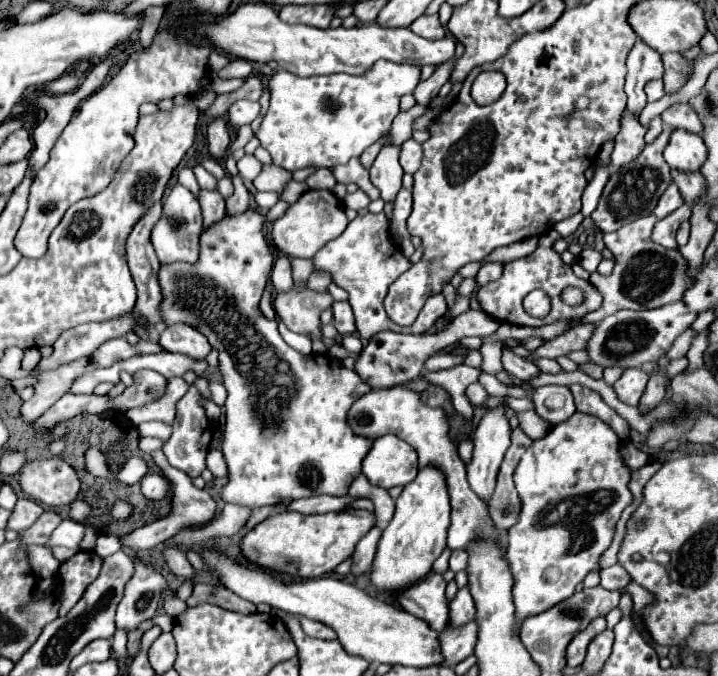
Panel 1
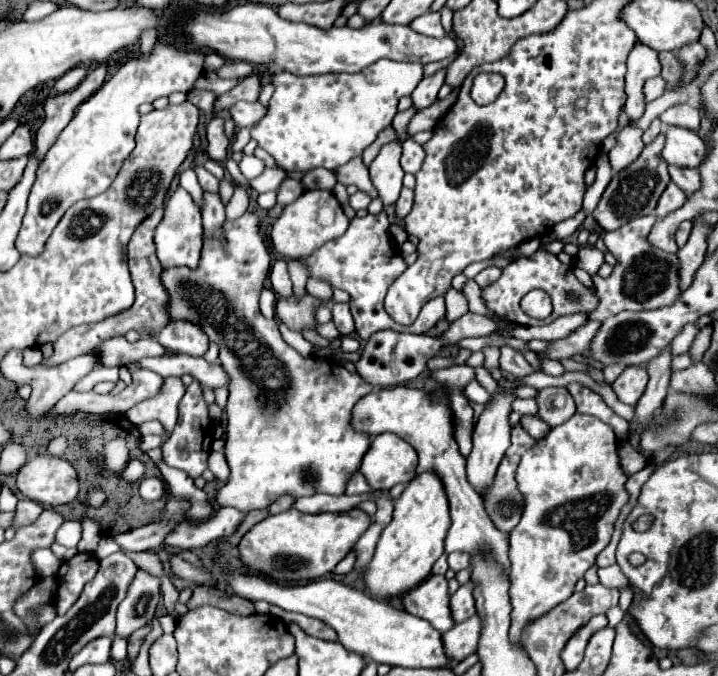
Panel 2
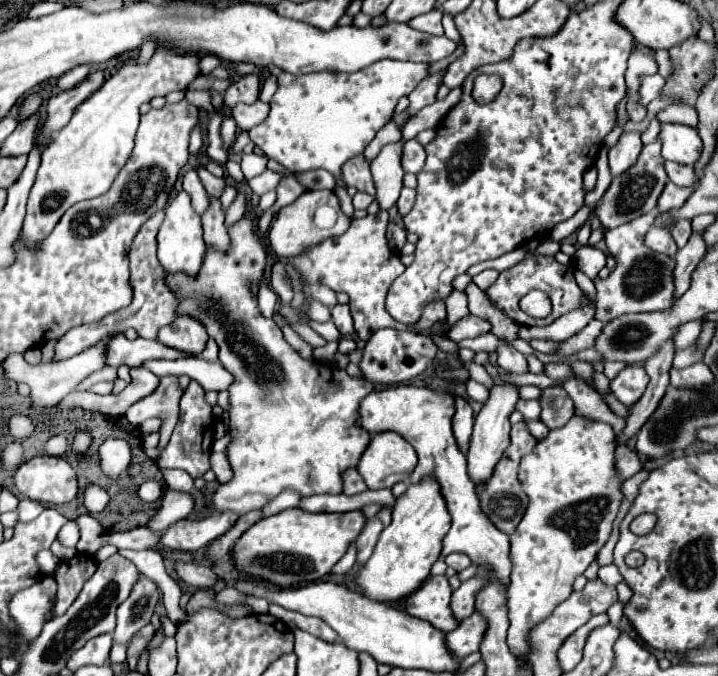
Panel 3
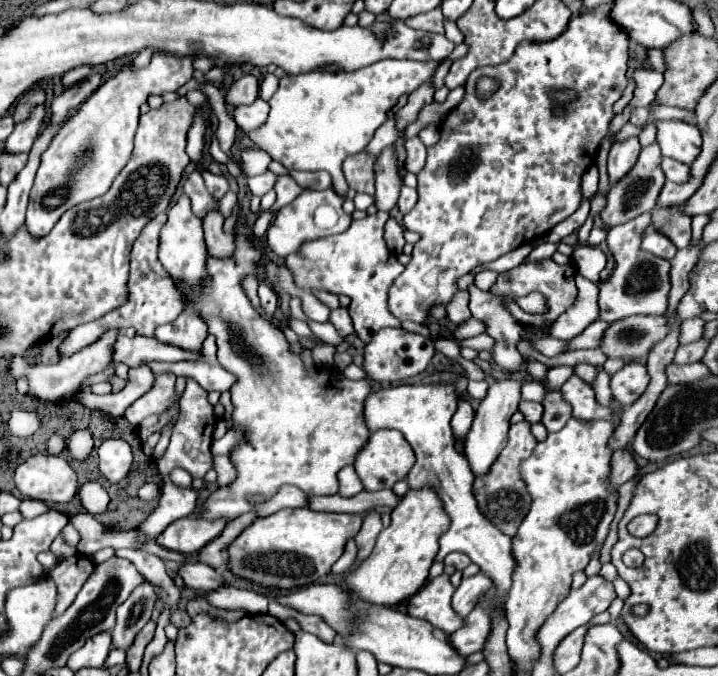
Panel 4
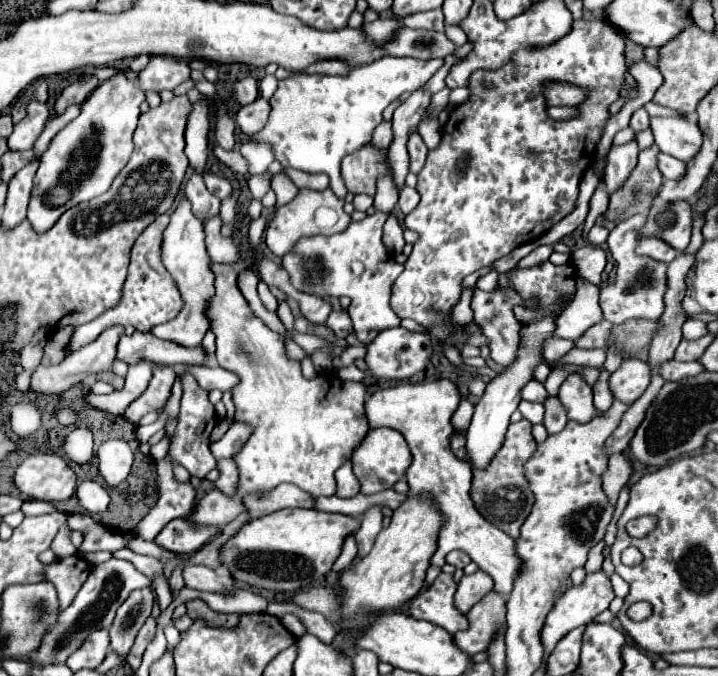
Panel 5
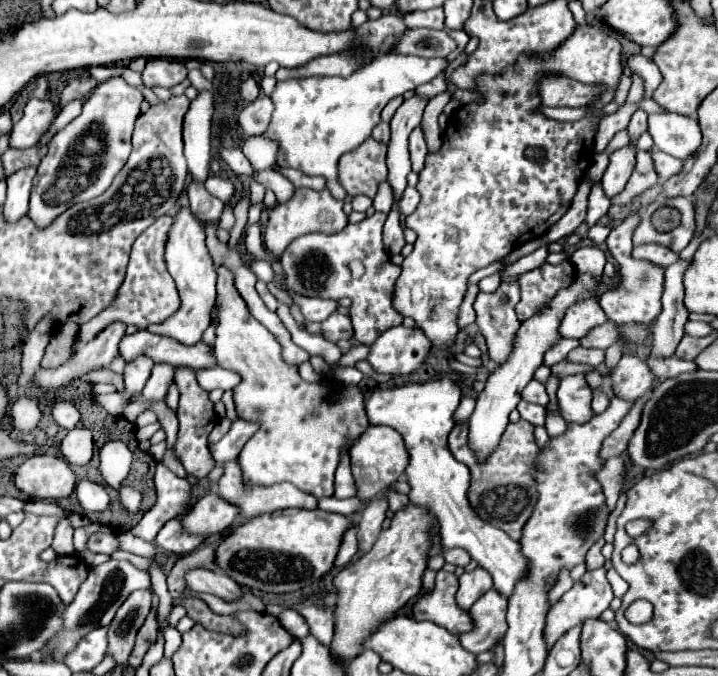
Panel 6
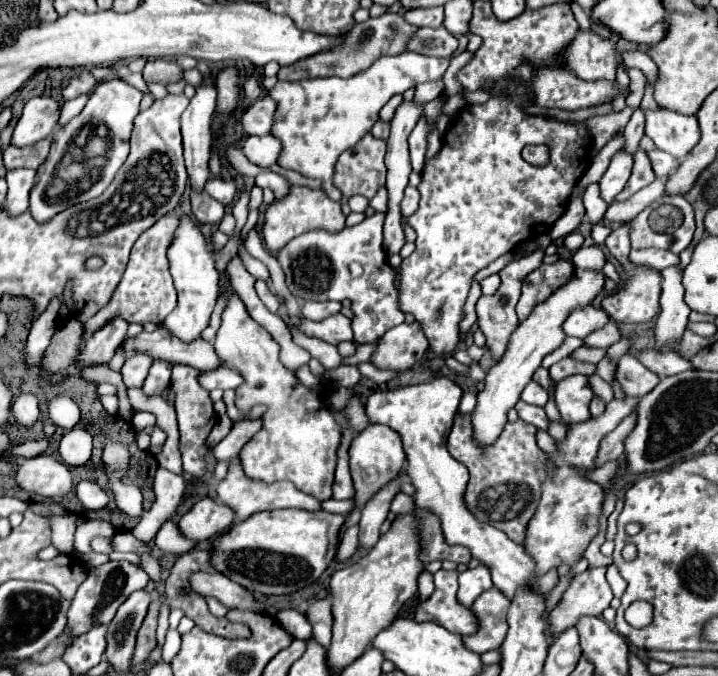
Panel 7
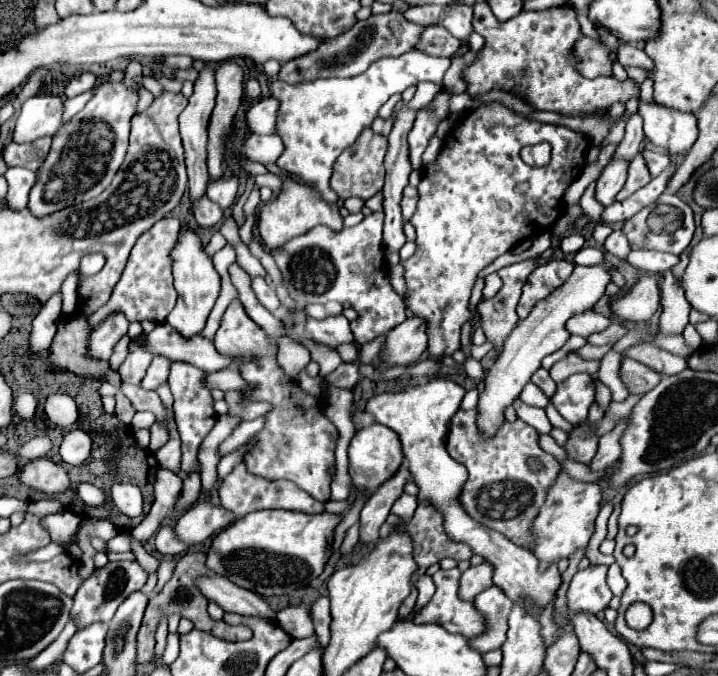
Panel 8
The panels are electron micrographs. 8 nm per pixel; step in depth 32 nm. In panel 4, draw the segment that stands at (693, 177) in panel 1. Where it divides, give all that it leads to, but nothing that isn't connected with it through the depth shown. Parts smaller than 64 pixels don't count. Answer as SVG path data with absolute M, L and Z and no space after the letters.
M662 156L662 164L660 166L662 166L662 170L664 170L664 174L666 174L668 180L672 180L672 182L684 182L684 180L688 180L688 174L690 174L688 164L682 164L678 160L670 160L670 158Z

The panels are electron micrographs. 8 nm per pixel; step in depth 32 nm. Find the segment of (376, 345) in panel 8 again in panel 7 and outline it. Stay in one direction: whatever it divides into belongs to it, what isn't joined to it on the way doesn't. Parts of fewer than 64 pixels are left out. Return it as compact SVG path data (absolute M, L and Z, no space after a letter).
M376 342L374 344L360 344L356 346L356 354L352 358L346 358L342 360L344 364L360 364L360 362L370 362L372 358L372 352L376 350Z

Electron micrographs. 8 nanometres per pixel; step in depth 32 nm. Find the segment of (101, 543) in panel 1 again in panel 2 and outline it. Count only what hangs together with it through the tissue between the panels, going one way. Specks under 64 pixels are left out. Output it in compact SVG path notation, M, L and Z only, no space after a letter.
M102 540L100 546L98 546L98 550L96 550L96 556L98 556L98 560L104 560L106 556L110 556L110 554L114 554L118 550L120 550L118 544L114 544L112 540Z

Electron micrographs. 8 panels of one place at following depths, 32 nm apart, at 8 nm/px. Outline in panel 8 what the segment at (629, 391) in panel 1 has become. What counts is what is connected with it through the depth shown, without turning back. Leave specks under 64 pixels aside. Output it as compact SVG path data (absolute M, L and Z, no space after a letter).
M624 358L622 360L622 368L620 368L620 376L622 382L628 386L630 394L646 394L648 390L652 390L658 382L660 382L660 374L652 368L648 368L646 364L640 364L632 358Z

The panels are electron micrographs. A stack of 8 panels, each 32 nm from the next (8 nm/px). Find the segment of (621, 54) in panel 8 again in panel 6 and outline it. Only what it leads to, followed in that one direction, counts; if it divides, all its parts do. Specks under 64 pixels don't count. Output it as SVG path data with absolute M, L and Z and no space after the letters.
M644 54L628 56L626 62L628 62L630 70L634 70L634 72L638 72L642 76L644 88L646 88L644 96L650 96L656 90L656 86L660 84L660 70L658 70L658 66L650 58L646 58Z

